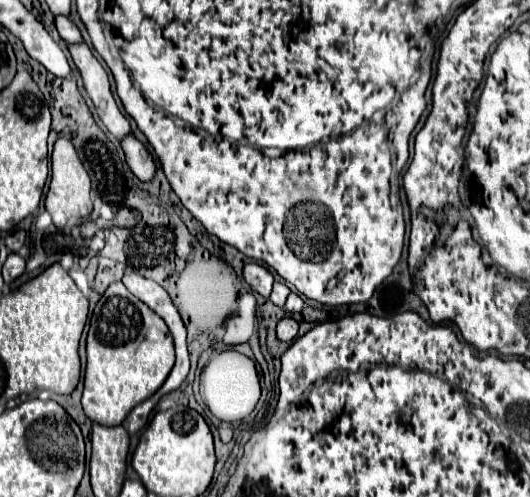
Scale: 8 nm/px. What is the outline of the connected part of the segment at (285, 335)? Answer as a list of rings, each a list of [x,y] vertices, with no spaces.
[[[282,318],[282,320],[278,322],[276,334],[278,334],[278,338],[284,340],[284,342],[294,340],[296,334],[298,334],[298,322],[296,322],[294,318]]]

